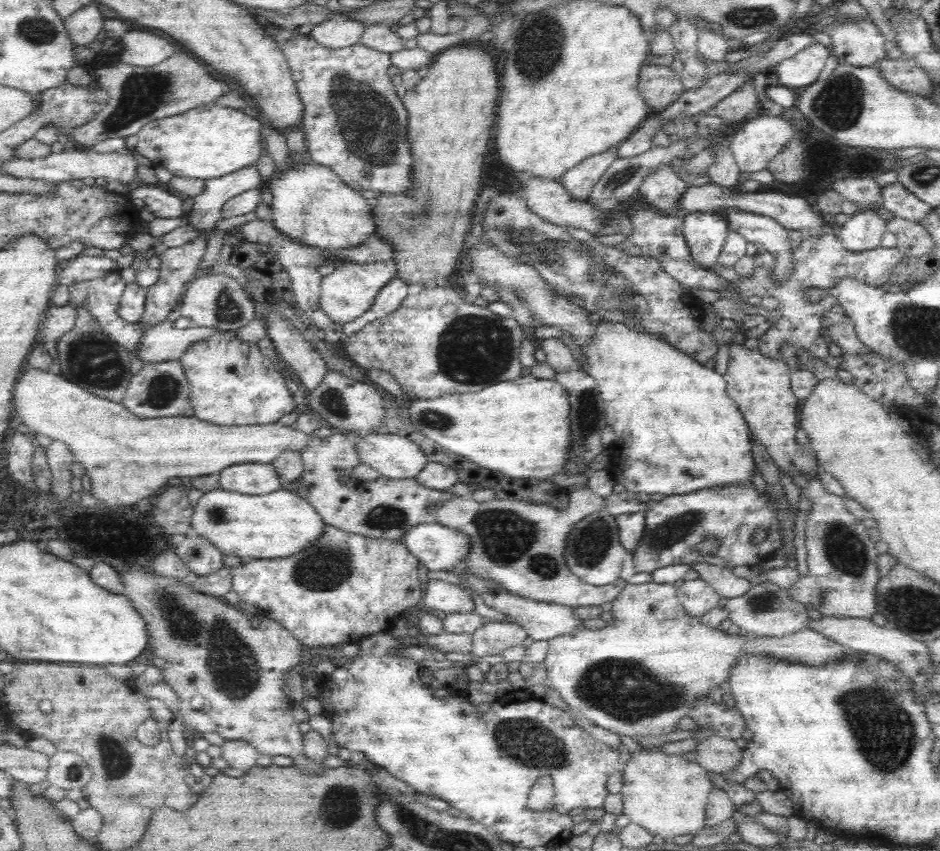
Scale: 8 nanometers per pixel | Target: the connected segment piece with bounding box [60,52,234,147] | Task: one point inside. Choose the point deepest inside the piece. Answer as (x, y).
(137, 96)

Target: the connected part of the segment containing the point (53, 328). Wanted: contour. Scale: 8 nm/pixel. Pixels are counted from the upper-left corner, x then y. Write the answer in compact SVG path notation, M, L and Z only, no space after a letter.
M72 306L49 307L40 324L39 340L58 342L67 332L70 332L77 320L77 310Z

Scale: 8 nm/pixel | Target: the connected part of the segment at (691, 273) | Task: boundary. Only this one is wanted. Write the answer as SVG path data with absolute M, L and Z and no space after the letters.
M827 234L820 240L804 237L802 244L794 250L796 268L794 268L792 276L779 285L771 280L773 257L770 254L765 254L761 258L750 277L744 278L739 276L736 285L727 282L714 271L704 269L703 267L689 266L684 262L661 262L661 264L670 276L679 280L680 284L689 289L728 291L744 300L747 300L749 296L761 296L762 298L772 296L780 303L780 307L777 310L781 313L781 319L770 325L768 330L757 338L756 350L760 351L762 356L778 359L780 358L780 349L784 345L792 345L792 347L812 353L812 356L816 357L816 359L826 363L830 360L828 348L830 341L822 335L822 330L825 329L823 322L826 317L839 312L840 301L835 297L828 296L821 300L822 302L818 302L818 304L808 304L804 296L804 290L812 289L812 287L836 288L844 280L858 280L872 288L880 288L889 282L892 269L897 268L898 264L901 264L903 257L896 247L877 247L873 250L851 252L845 250L838 238L833 234Z

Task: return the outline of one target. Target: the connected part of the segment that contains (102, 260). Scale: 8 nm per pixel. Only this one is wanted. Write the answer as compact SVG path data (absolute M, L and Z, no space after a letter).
M106 254L102 256L81 256L65 261L57 274L58 285L70 287L76 282L99 278L117 270L117 262Z

